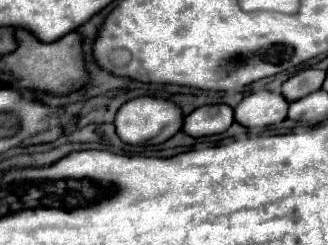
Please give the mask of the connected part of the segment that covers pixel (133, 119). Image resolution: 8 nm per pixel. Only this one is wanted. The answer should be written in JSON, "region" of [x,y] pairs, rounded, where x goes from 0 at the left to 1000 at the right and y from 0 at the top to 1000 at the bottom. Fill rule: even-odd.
{"region":[[[409,400],[390,408],[354,465],[354,547],[384,588],[433,588],[463,563],[500,580],[549,539],[555,457],[537,424],[494,400]]]}

